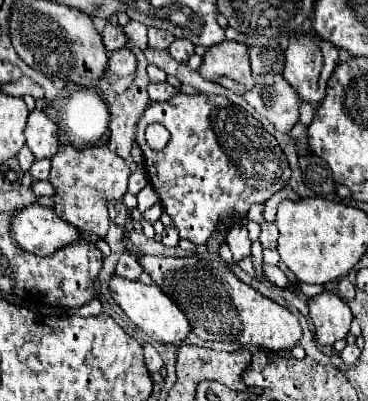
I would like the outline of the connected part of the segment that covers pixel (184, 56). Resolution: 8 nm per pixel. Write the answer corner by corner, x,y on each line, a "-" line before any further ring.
175,39
169,45
169,53
173,55
175,61
179,63
187,63
187,59
193,55
193,43
189,39

